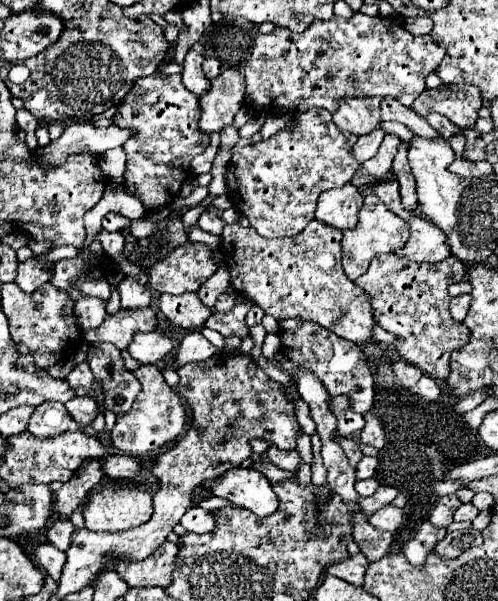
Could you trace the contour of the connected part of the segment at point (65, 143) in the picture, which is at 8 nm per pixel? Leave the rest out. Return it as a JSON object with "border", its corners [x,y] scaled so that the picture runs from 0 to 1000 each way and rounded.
{"border":[[[179,201],[143,205],[114,235],[102,235],[94,245],[78,245],[70,255],[82,275],[122,275],[147,255],[179,251],[203,258],[215,248],[243,245],[259,228],[267,228],[267,221],[267,215],[247,215],[235,208],[203,215]]]}

